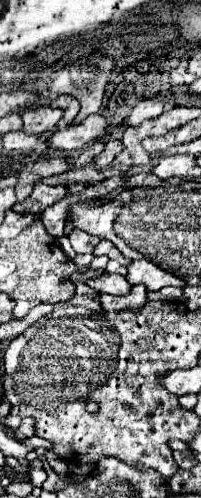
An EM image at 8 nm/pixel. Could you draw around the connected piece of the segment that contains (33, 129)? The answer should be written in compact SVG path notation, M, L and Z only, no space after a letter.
M29 107L21 113L23 119L23 131L25 133L33 133L33 135L41 135L41 133L49 133L53 129L59 127L61 123L61 109L53 109L53 107Z

